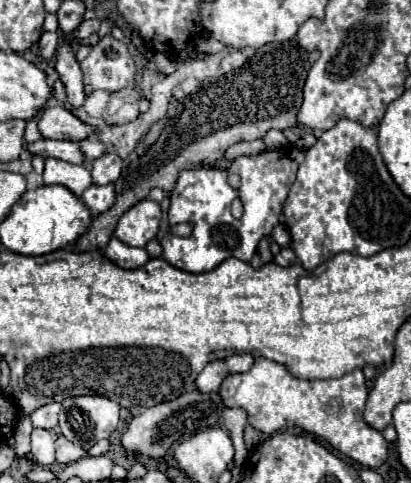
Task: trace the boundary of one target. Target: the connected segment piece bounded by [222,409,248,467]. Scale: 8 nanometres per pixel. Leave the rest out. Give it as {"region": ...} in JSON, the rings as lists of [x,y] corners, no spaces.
{"region":[[[226,409],[222,417],[224,417],[226,429],[230,431],[234,449],[236,449],[236,455],[234,455],[236,467],[242,467],[242,463],[244,463],[246,457],[248,457],[248,451],[246,451],[246,447],[244,447],[244,427],[246,427],[246,423],[248,423],[248,413],[246,413],[244,409]]]}

